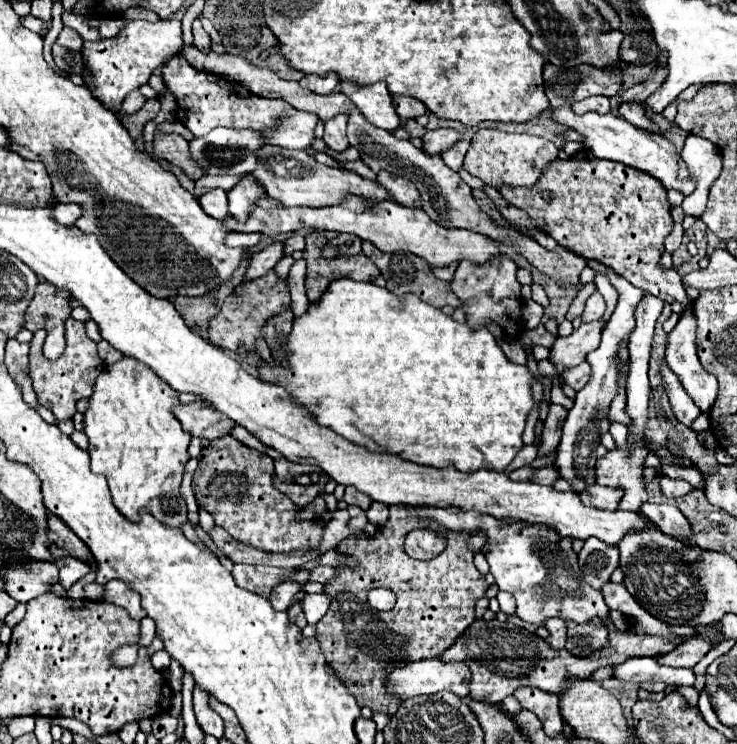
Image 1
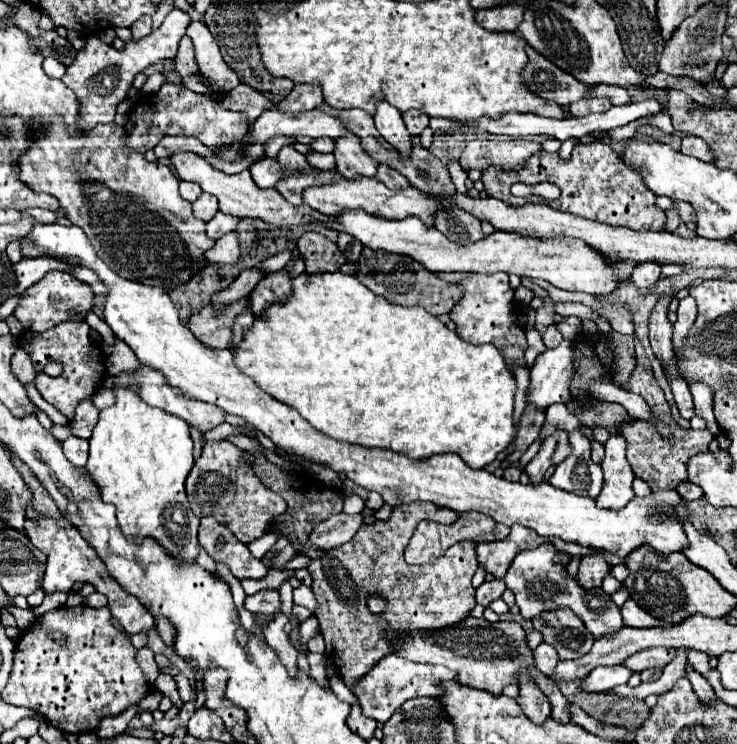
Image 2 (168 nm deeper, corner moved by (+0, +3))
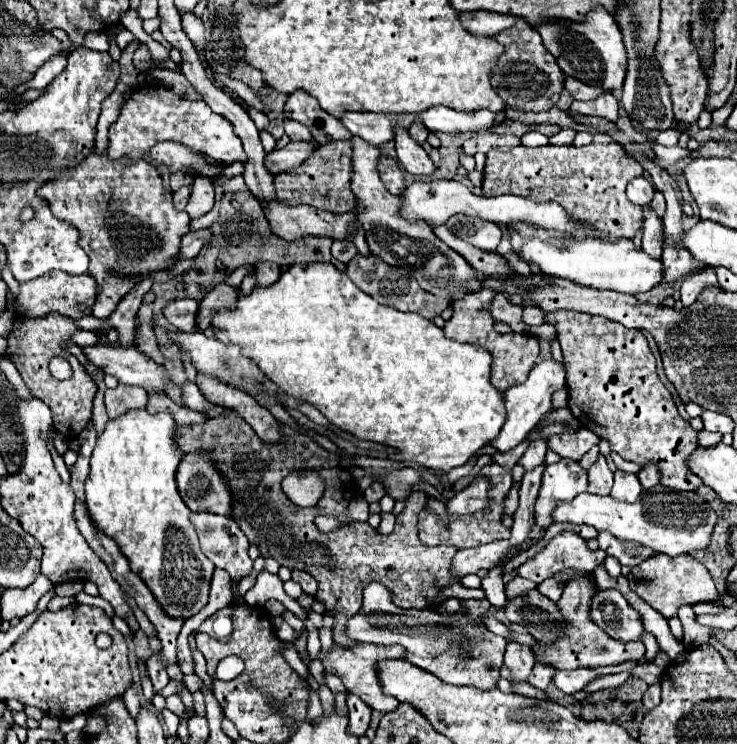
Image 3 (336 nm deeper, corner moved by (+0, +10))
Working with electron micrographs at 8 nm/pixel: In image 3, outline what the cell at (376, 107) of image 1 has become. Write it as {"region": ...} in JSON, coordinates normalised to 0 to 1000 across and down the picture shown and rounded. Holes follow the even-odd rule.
{"region":[[[537,172],[535,194],[537,194],[537,210],[540,210],[543,220],[556,234],[570,237],[570,234],[586,234],[589,231],[586,215],[581,212],[575,199],[570,194],[564,194],[564,188],[559,188],[559,183],[554,183],[554,175]]]}

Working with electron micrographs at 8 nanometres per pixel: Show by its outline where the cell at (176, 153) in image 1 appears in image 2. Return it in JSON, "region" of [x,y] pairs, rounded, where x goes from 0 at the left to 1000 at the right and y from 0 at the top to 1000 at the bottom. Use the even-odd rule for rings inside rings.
{"region":[[[239,206],[233,208],[233,222],[239,224],[239,233],[247,243],[261,243],[269,246],[274,251],[274,257],[288,259],[296,265],[299,270],[299,284],[307,289],[318,289],[318,292],[353,292],[355,297],[385,308],[393,302],[421,302],[421,300],[440,300],[450,292],[434,289],[431,284],[423,284],[423,278],[418,276],[407,276],[399,278],[393,276],[385,265],[380,265],[377,257],[372,254],[353,254],[347,251],[345,241],[339,238],[339,230],[328,230],[323,235],[304,235],[299,230],[293,230],[280,214],[263,208],[263,206]]]}

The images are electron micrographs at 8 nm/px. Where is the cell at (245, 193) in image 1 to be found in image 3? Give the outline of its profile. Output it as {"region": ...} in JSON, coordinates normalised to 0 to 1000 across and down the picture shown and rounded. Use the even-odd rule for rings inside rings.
{"region":[[[391,191],[391,196],[364,204],[358,212],[358,223],[369,231],[369,237],[383,234],[407,223],[421,210],[423,202],[426,199],[418,191]]]}

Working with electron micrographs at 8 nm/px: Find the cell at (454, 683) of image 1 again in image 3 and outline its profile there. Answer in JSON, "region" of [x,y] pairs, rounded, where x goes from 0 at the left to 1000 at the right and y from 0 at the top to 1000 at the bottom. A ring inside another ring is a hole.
{"region":[[[483,866],[478,871],[461,871],[461,868],[450,868],[450,874],[445,879],[434,876],[434,887],[440,892],[442,903],[453,903],[469,922],[469,927],[475,933],[488,935],[505,954],[518,954],[518,957],[532,957],[535,952],[540,952],[540,941],[535,935],[521,933],[518,919],[516,919],[516,909],[513,909],[513,892],[521,887],[545,887],[548,884],[548,871],[545,868],[513,868],[513,866]]]}

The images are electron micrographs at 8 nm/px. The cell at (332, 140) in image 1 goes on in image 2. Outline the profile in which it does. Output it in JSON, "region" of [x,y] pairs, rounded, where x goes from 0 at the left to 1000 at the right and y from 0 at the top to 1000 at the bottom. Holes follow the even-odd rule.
{"region":[[[483,181],[459,187],[453,211],[456,211],[459,233],[469,241],[483,241],[483,235],[510,238],[513,219],[502,208],[497,208],[497,203],[491,200],[491,192]]]}

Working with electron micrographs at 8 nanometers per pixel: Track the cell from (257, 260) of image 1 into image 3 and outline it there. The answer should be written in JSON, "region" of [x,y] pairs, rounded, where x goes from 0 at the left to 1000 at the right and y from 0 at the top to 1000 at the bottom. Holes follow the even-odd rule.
{"region":[[[304,379],[293,382],[290,390],[285,395],[280,395],[280,401],[271,406],[271,419],[266,427],[269,444],[277,446],[282,438],[288,438],[288,427],[296,417],[301,417],[301,414],[315,417],[320,411],[323,395],[326,395],[326,387],[320,387],[320,384],[309,384]]]}

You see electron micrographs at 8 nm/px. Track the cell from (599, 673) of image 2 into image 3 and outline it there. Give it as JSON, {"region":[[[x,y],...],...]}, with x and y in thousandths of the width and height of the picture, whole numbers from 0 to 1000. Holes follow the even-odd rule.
{"region":[[[782,898],[782,901],[771,901],[771,903],[757,901],[752,909],[752,917],[765,933],[779,933],[779,930],[792,927],[795,919],[809,911],[817,911],[809,903],[809,898]]]}

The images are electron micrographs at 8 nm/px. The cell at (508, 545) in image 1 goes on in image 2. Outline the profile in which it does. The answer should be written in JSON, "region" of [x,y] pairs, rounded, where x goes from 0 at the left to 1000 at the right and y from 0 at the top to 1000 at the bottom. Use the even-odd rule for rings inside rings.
{"region":[[[733,733],[730,738],[706,741],[695,754],[684,776],[684,784],[700,800],[700,813],[706,816],[708,829],[722,832],[735,821],[746,821],[754,816],[773,816],[809,859],[814,853],[825,853],[825,848],[841,848],[841,843],[847,843],[847,835],[839,813],[828,805],[828,800],[820,800],[817,792],[801,792],[801,794],[790,792],[782,778],[771,776],[765,759],[752,757],[754,743],[757,741],[749,733]]]}

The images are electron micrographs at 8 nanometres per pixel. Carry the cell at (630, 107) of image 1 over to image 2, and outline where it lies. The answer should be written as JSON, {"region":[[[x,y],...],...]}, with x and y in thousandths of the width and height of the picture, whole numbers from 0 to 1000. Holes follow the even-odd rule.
{"region":[[[809,114],[803,117],[803,128],[798,130],[822,130],[830,141],[847,141],[855,136],[855,128],[849,125],[849,120],[836,114]]]}

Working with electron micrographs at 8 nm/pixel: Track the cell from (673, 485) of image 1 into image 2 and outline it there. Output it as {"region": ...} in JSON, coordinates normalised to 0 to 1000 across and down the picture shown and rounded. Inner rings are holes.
{"region":[[[931,647],[931,649],[925,649],[925,655],[920,655],[917,657],[923,665],[925,665],[925,671],[931,671],[931,673],[944,673],[944,671],[953,671],[953,660],[950,660],[950,655],[944,655],[942,649],[936,649],[936,647]]]}

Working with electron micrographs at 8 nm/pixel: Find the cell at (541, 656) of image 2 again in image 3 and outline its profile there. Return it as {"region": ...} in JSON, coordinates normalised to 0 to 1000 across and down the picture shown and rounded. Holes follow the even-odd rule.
{"region":[[[727,887],[725,892],[725,901],[722,901],[722,909],[716,911],[716,917],[733,927],[741,927],[741,922],[746,919],[749,909],[754,906],[754,898],[749,898],[746,892],[735,892],[733,887]]]}

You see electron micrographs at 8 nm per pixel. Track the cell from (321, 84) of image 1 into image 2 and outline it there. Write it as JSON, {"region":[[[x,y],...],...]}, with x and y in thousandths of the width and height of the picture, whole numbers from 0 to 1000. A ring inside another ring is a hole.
{"region":[[[399,114],[391,133],[383,138],[369,138],[369,147],[385,149],[385,152],[407,152],[407,149],[423,149],[440,138],[437,120],[431,114]]]}

